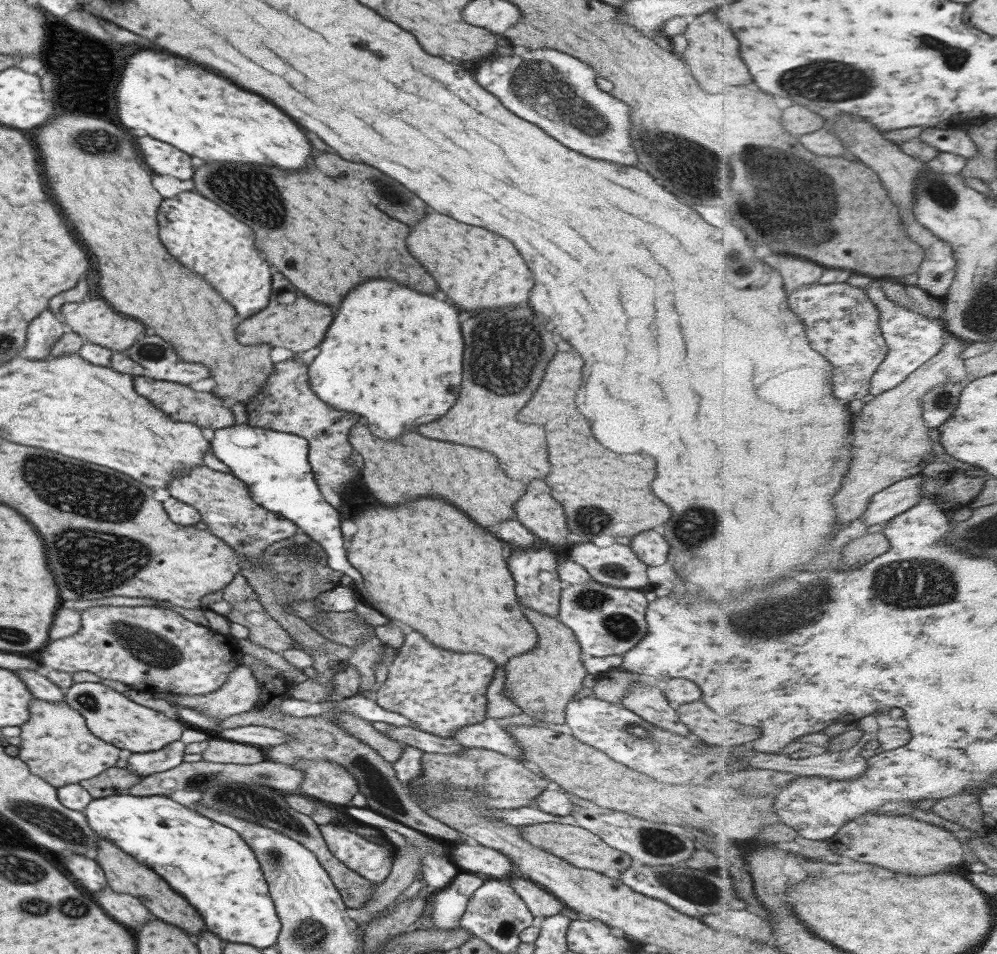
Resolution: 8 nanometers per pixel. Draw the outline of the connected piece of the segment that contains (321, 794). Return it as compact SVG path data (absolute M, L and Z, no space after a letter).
M301 760L291 765L305 772L301 789L306 797L346 808L354 794L359 792L352 773L336 761Z

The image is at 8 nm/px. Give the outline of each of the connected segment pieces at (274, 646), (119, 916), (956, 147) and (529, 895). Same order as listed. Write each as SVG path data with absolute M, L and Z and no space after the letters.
M268 617L262 625L253 625L249 629L248 640L268 650L282 653L293 647L294 636L282 628L274 618Z
M109 886L106 890L100 890L94 894L98 904L120 924L130 926L130 928L138 928L144 922L148 922L150 912L146 906L142 906L142 902L138 902L134 896L130 894L118 894Z
M929 127L921 133L919 138L939 148L942 153L958 153L967 156L969 160L981 155L977 144L969 135L969 131L962 128Z
M508 878L507 882L526 903L533 916L551 917L560 914L565 904L546 889L526 878Z

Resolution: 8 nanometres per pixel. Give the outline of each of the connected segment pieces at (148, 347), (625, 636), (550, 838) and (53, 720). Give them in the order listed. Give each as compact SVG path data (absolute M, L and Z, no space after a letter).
M140 336L124 353L134 362L140 362L140 366L146 368L146 376L154 380L189 385L210 376L206 366L182 362L172 346L168 346L168 342L160 340L158 336Z
M592 580L586 584L567 584L561 589L557 619L576 635L582 652L594 657L622 655L646 636L645 610L648 603L645 594L638 589L616 588Z
M540 822L538 824L529 824L520 826L521 833L526 841L532 843L538 848L544 848L550 854L563 858L566 862L573 864L579 869L595 870L600 874L610 874L612 878L618 876L618 872L624 872L634 863L631 856L625 852L616 850L608 846L599 836L585 828L564 823Z
M34 698L30 702L28 720L19 727L22 734L18 758L28 765L32 774L56 788L94 778L114 767L120 758L120 750L96 738L86 726L82 715L65 702L56 704Z

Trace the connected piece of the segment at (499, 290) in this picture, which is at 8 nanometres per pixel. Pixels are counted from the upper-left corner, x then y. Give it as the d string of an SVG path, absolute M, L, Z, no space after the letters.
M428 214L408 236L408 250L434 276L444 290L464 310L488 310L518 306L528 302L534 286L532 272L506 238L478 226L466 226L442 214Z

